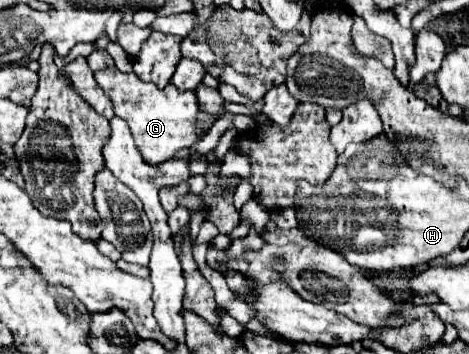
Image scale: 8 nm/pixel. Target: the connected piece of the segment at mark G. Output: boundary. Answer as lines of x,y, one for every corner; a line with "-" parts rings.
100,70
94,74
98,86
112,98
114,114
124,118
132,130
136,148
144,156
144,160
152,166
162,164
176,156
178,150
190,148
202,136
196,134
196,116
200,112
200,102
196,100
196,92
180,92
176,86
168,84
164,90
154,84
142,82
134,72
124,74
120,70

